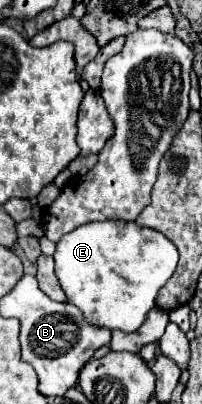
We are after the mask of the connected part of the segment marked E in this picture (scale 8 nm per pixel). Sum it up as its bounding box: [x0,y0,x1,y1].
[54,221,178,333]

